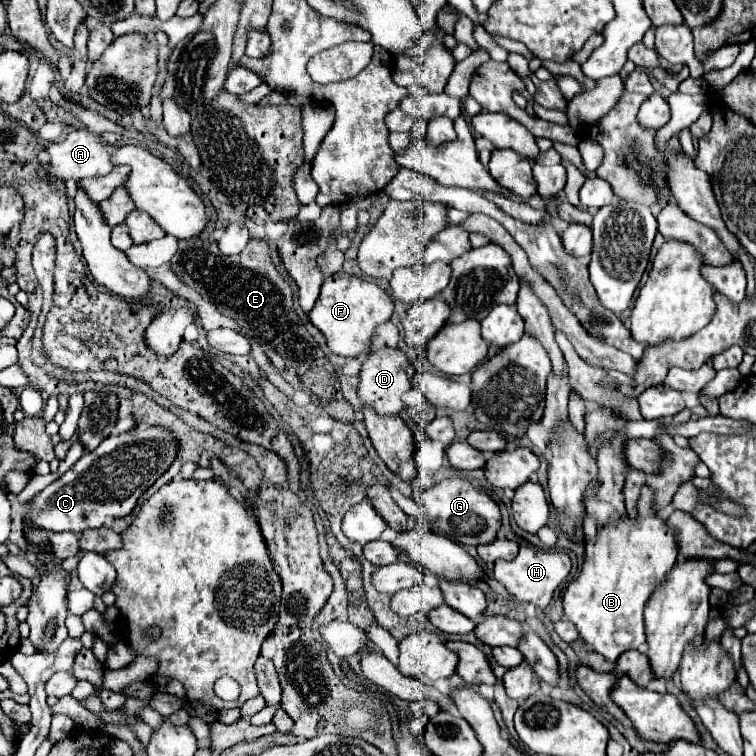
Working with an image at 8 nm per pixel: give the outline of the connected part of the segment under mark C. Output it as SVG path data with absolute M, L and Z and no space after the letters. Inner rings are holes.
M147 426L147 428L133 428L123 434L107 436L95 450L85 452L79 462L67 470L61 478L57 478L53 484L49 484L43 492L39 492L29 504L25 520L31 524L37 524L39 528L45 528L49 532L83 532L87 528L101 528L107 518L125 518L135 508L137 500L143 496L143 492L157 482L159 476L167 472L167 468L173 464L175 456L179 452L179 440L169 428L161 426Z

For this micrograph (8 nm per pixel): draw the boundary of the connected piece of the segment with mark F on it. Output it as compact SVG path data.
M337 272L327 276L321 286L317 304L309 312L311 322L323 332L329 348L339 356L359 356L369 350L373 330L393 314L393 298L375 282L365 282L353 274Z

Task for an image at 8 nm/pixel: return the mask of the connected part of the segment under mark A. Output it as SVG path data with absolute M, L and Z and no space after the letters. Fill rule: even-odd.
M73 130L67 134L67 138L63 142L53 142L47 146L47 152L51 154L51 164L49 168L39 168L39 176L45 178L57 178L57 180L83 180L85 176L103 176L103 174L109 174L115 166L111 162L111 154L113 154L113 148L95 132L91 130Z

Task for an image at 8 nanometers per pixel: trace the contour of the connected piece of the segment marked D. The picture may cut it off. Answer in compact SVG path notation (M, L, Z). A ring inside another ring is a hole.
M379 348L373 350L369 354L369 358L363 362L361 368L361 380L359 380L359 398L363 404L369 404L371 408L375 408L381 414L399 414L403 408L403 400L401 396L411 388L411 380L407 376L407 366L409 366L409 358L405 352L401 352L399 348Z

